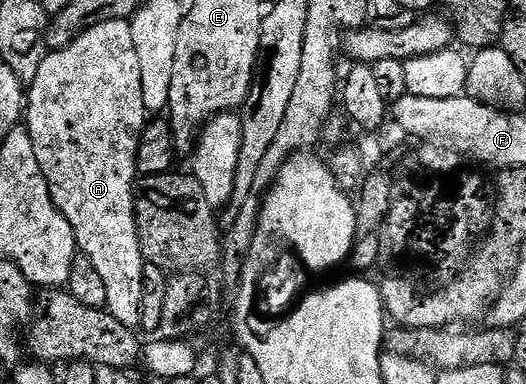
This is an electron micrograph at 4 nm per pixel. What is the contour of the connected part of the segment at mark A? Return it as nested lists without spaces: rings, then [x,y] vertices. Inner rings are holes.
[[[129,21],[99,23],[95,27],[83,31],[83,35],[79,35],[79,39],[75,39],[67,47],[46,52],[43,63],[39,67],[39,75],[35,75],[35,79],[27,89],[27,108],[23,121],[31,135],[31,143],[35,143],[35,155],[39,159],[39,167],[47,179],[47,187],[51,191],[51,199],[55,203],[55,207],[65,216],[67,223],[71,223],[78,250],[84,257],[91,259],[91,263],[95,263],[95,271],[99,271],[103,283],[107,286],[109,313],[115,315],[115,319],[119,319],[119,323],[123,323],[128,329],[136,330],[141,317],[146,316],[143,307],[143,287],[145,286],[147,262],[141,250],[141,237],[137,234],[137,195],[135,190],[139,185],[137,152],[141,142],[141,133],[147,124],[147,114],[143,107],[143,83],[139,79],[139,51],[135,47],[135,39],[131,39]]]

